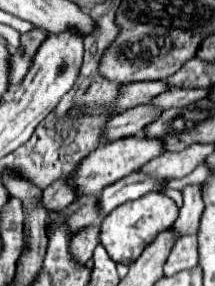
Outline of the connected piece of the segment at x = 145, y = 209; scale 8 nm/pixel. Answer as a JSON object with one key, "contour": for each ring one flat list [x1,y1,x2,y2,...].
{"contour":[[148,193,132,203,124,203,120,207,116,207,116,211,112,211,112,213,108,213,108,217,104,217,100,243,104,245,104,249,108,251,112,261,130,265,142,255,146,245,150,245,160,231,168,229,176,221,176,215,178,215,178,207,168,195]]}

